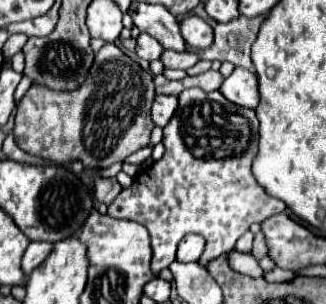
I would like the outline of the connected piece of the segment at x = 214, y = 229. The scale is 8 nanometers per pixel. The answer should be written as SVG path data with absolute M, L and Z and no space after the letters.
M211 93L211 97L179 97L179 107L169 125L165 127L163 159L153 163L147 171L142 171L135 177L133 185L129 189L123 189L107 211L115 219L131 219L135 223L145 225L145 229L151 235L151 271L155 275L159 275L161 269L169 267L175 261L177 243L187 233L197 233L205 237L207 245L199 263L201 267L205 267L207 261L213 261L223 253L229 253L235 247L235 241L245 231L249 231L251 223L265 221L267 217L283 213L287 209L283 201L269 197L263 191L263 187L255 183L255 177L251 173L251 161L257 155L257 143L259 121L253 109L237 107L231 101L227 101L221 93Z

